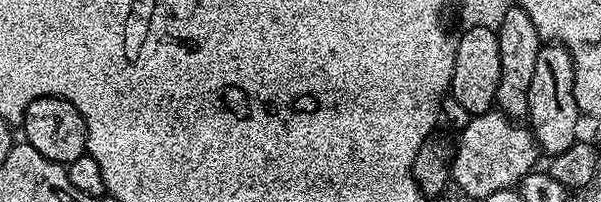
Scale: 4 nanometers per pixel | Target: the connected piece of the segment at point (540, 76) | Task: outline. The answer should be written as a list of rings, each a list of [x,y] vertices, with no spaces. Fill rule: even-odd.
[[[556,43],[542,44],[539,59],[531,78],[531,91],[527,91],[528,128],[532,129],[542,154],[552,155],[567,151],[578,140],[577,121],[582,120],[575,103],[575,71],[571,55]]]

